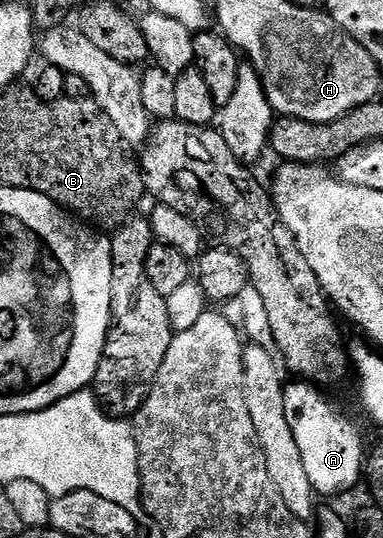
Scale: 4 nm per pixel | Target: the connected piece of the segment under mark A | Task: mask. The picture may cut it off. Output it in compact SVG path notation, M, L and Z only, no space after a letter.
M291 381L284 386L285 393L285 417L289 420L289 429L293 432L293 438L297 441L297 450L301 453L301 462L305 465L305 474L309 477L309 485L315 490L316 496L323 497L323 495L339 495L342 491L351 491L355 487L355 482L361 479L365 471L365 447L363 451L363 435L322 395L318 386L312 385L306 381Z

